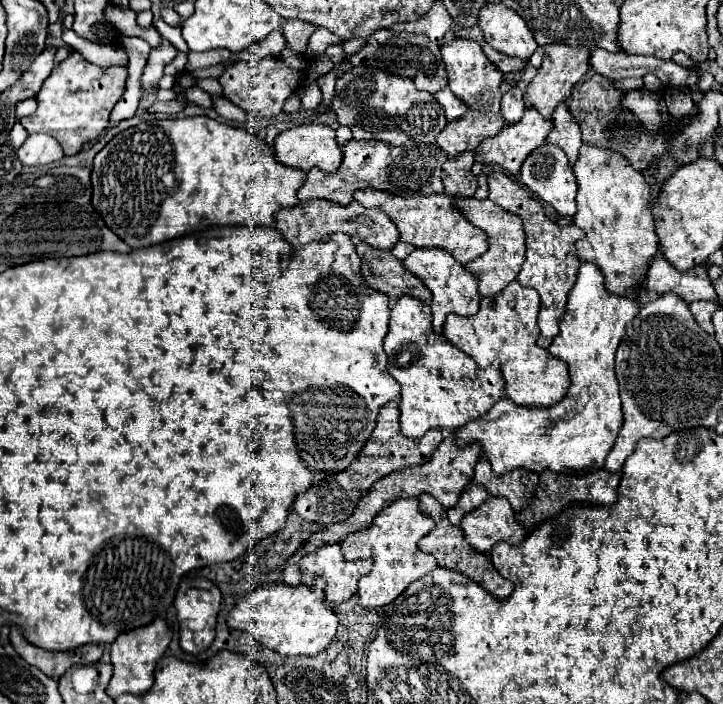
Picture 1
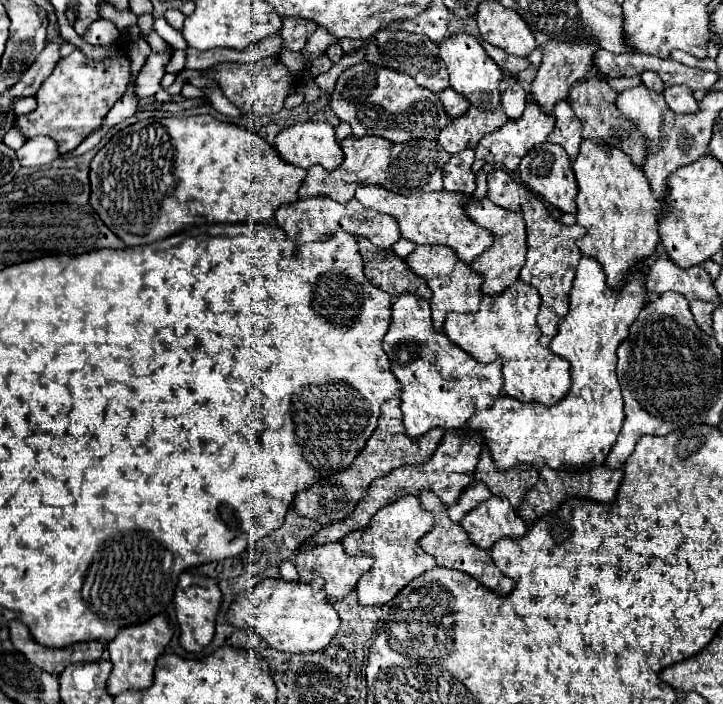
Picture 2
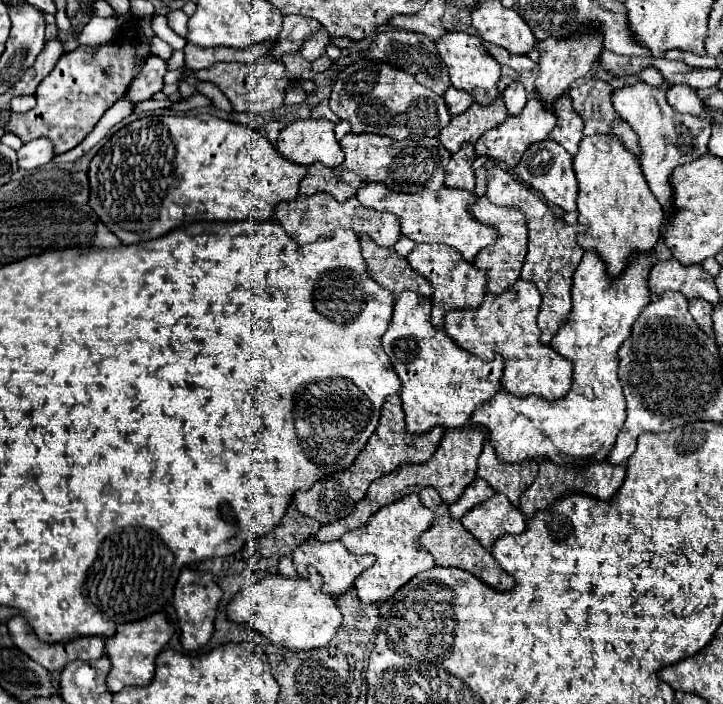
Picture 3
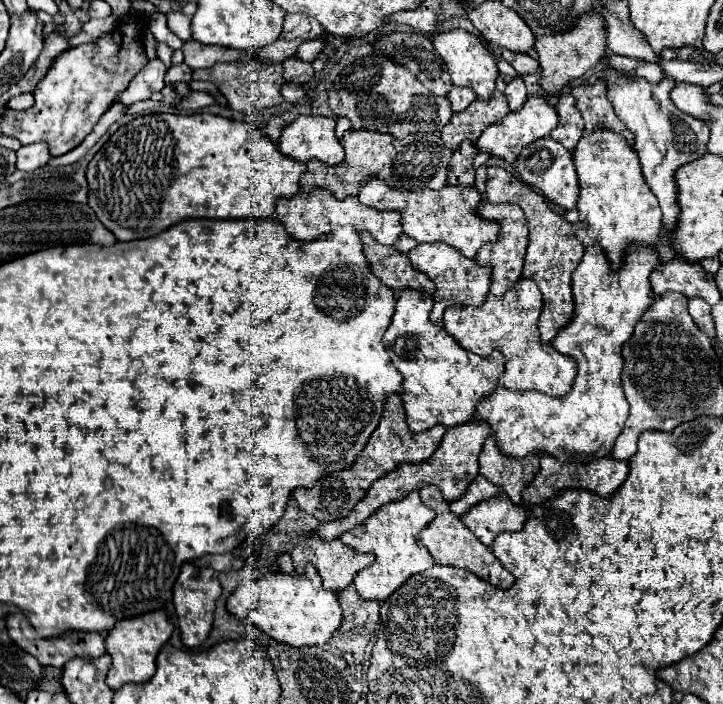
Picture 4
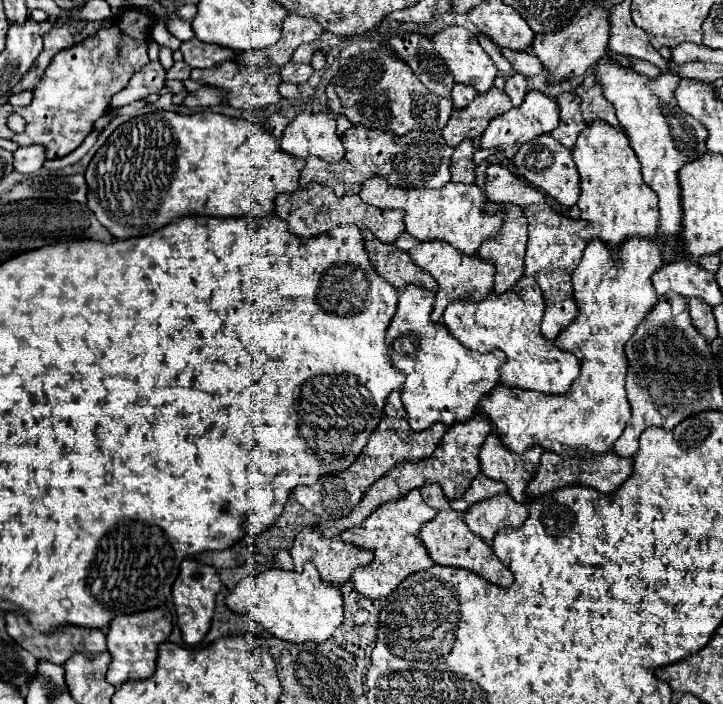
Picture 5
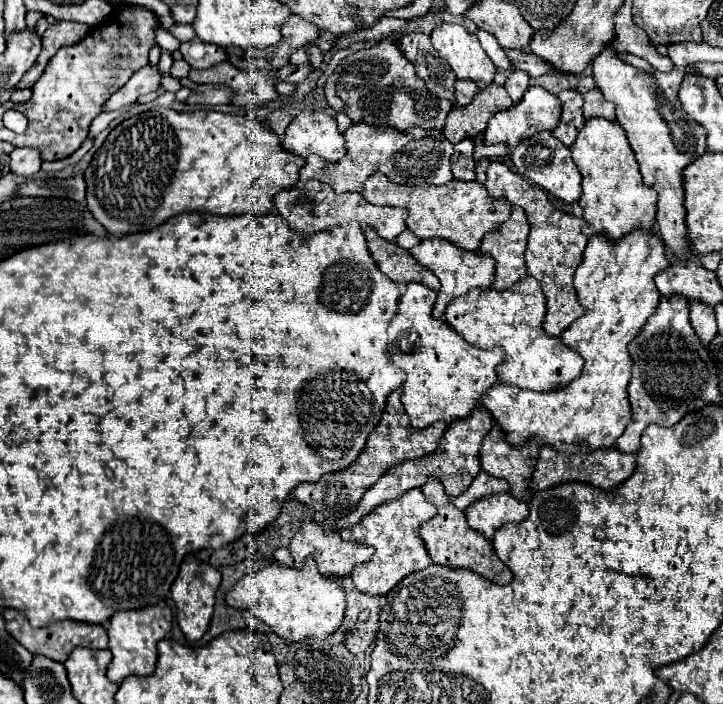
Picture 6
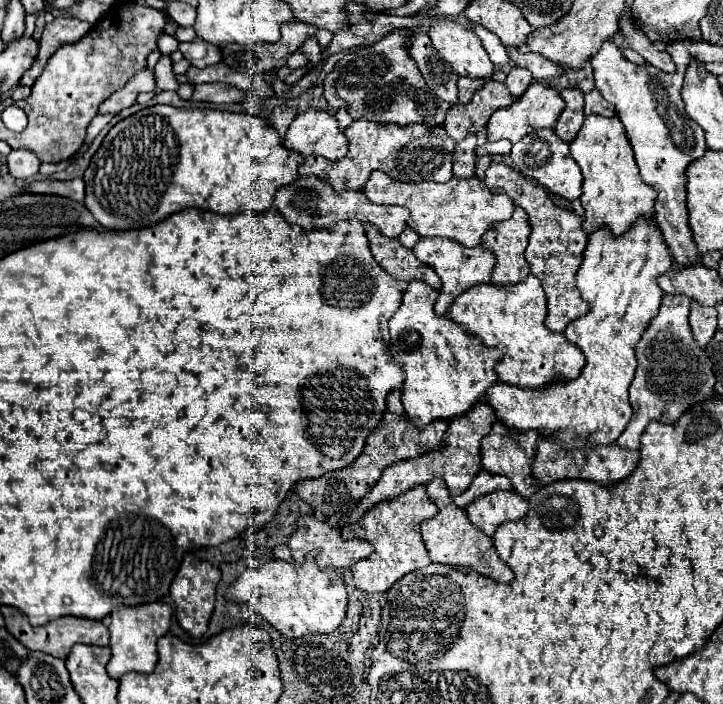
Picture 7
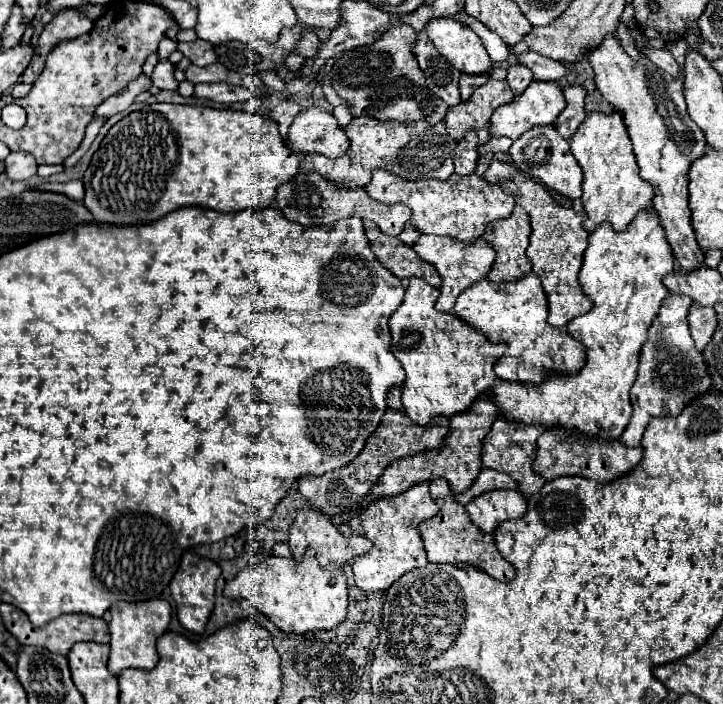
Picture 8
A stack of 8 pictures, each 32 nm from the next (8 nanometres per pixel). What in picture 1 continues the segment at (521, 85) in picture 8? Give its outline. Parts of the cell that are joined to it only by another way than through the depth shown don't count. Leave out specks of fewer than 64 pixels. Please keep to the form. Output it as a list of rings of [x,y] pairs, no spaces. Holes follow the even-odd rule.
[[[514,86],[510,92],[506,92],[502,96],[500,110],[502,110],[502,118],[504,118],[506,124],[514,124],[522,118],[522,114],[524,114],[524,94],[518,86]]]

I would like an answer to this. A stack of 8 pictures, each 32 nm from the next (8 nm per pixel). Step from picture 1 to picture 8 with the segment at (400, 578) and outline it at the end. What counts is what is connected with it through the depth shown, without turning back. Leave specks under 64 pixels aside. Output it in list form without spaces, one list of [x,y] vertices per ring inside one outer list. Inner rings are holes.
[[[420,482],[408,488],[404,494],[398,494],[392,498],[380,498],[372,502],[356,518],[350,518],[346,522],[346,526],[350,528],[350,534],[366,536],[374,544],[374,548],[364,558],[356,558],[356,562],[352,564],[356,586],[366,592],[382,592],[382,590],[388,590],[406,572],[426,566],[428,558],[418,532],[418,524],[432,518],[436,512],[438,512],[438,506],[436,502],[432,502],[428,494],[428,484]]]

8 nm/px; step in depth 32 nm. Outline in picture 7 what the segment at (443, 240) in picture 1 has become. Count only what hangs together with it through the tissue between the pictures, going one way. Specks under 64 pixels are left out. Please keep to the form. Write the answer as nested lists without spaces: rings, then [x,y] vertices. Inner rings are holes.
[[[372,172],[368,182],[364,184],[364,194],[370,202],[374,204],[398,204],[398,206],[406,206],[410,210],[410,218],[408,218],[408,226],[418,232],[418,236],[426,238],[426,236],[442,236],[442,238],[450,238],[466,248],[474,248],[480,244],[482,240],[482,234],[496,222],[502,222],[502,220],[508,220],[512,216],[512,210],[514,210],[514,204],[512,200],[506,196],[506,194],[494,194],[486,188],[486,184],[482,180],[478,180],[476,176],[466,180],[466,178],[452,178],[450,182],[446,184],[434,184],[434,182],[422,182],[422,184],[400,184],[392,178],[388,178],[386,174],[382,172]]]

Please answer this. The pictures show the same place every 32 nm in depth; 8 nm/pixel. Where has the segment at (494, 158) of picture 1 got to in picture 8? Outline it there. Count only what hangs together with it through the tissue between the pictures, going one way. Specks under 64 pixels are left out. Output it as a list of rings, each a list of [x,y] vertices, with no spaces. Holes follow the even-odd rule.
[[[532,82],[520,96],[512,100],[512,104],[500,106],[492,118],[490,118],[490,136],[506,136],[510,140],[520,138],[524,132],[528,132],[534,126],[542,124],[554,124],[558,114],[564,110],[566,102],[562,96],[562,88],[556,82]]]

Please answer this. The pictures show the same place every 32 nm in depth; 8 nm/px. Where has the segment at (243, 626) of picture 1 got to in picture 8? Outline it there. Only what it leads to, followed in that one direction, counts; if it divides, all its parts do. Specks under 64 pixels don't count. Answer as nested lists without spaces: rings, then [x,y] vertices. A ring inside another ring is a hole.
[[[308,552],[302,562],[272,556],[266,562],[242,570],[234,580],[226,584],[226,598],[248,600],[258,612],[262,612],[276,628],[286,634],[306,634],[316,630],[332,630],[346,618],[348,586],[342,568],[318,566],[316,558]]]

